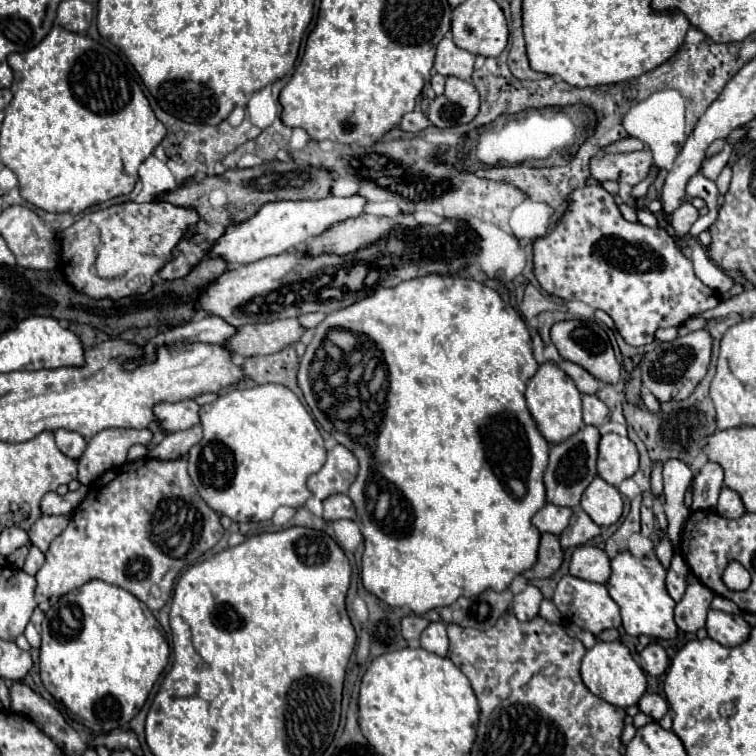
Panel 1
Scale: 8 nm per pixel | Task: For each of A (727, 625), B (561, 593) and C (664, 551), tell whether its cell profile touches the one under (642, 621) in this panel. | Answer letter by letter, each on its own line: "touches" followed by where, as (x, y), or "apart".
A: apart
B: touches (614, 602)
C: touches (660, 562)

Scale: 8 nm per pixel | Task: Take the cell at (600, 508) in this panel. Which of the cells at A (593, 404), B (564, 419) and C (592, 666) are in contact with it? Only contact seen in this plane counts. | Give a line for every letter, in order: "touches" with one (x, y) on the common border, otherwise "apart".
A: apart
B: apart
C: apart

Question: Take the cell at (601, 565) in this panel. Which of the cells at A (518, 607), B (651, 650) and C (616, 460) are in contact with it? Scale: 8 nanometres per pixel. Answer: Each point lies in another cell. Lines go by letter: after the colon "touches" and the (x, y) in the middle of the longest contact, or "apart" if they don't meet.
A: apart
B: apart
C: apart

